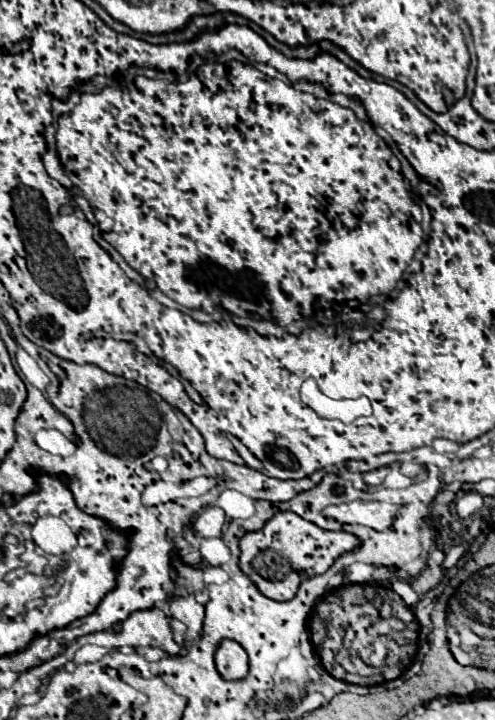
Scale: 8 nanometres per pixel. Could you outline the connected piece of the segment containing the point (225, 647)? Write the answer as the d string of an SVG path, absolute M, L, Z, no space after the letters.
M222 640L216 650L216 668L226 680L240 680L248 674L248 654L234 640Z

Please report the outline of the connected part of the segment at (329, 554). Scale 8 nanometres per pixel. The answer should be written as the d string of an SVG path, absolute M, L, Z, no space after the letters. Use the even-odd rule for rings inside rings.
M278 512L262 530L246 532L240 540L240 570L256 584L256 588L272 600L292 600L304 578L324 574L334 560L358 546L358 538L348 532L328 532L300 518L294 512Z

